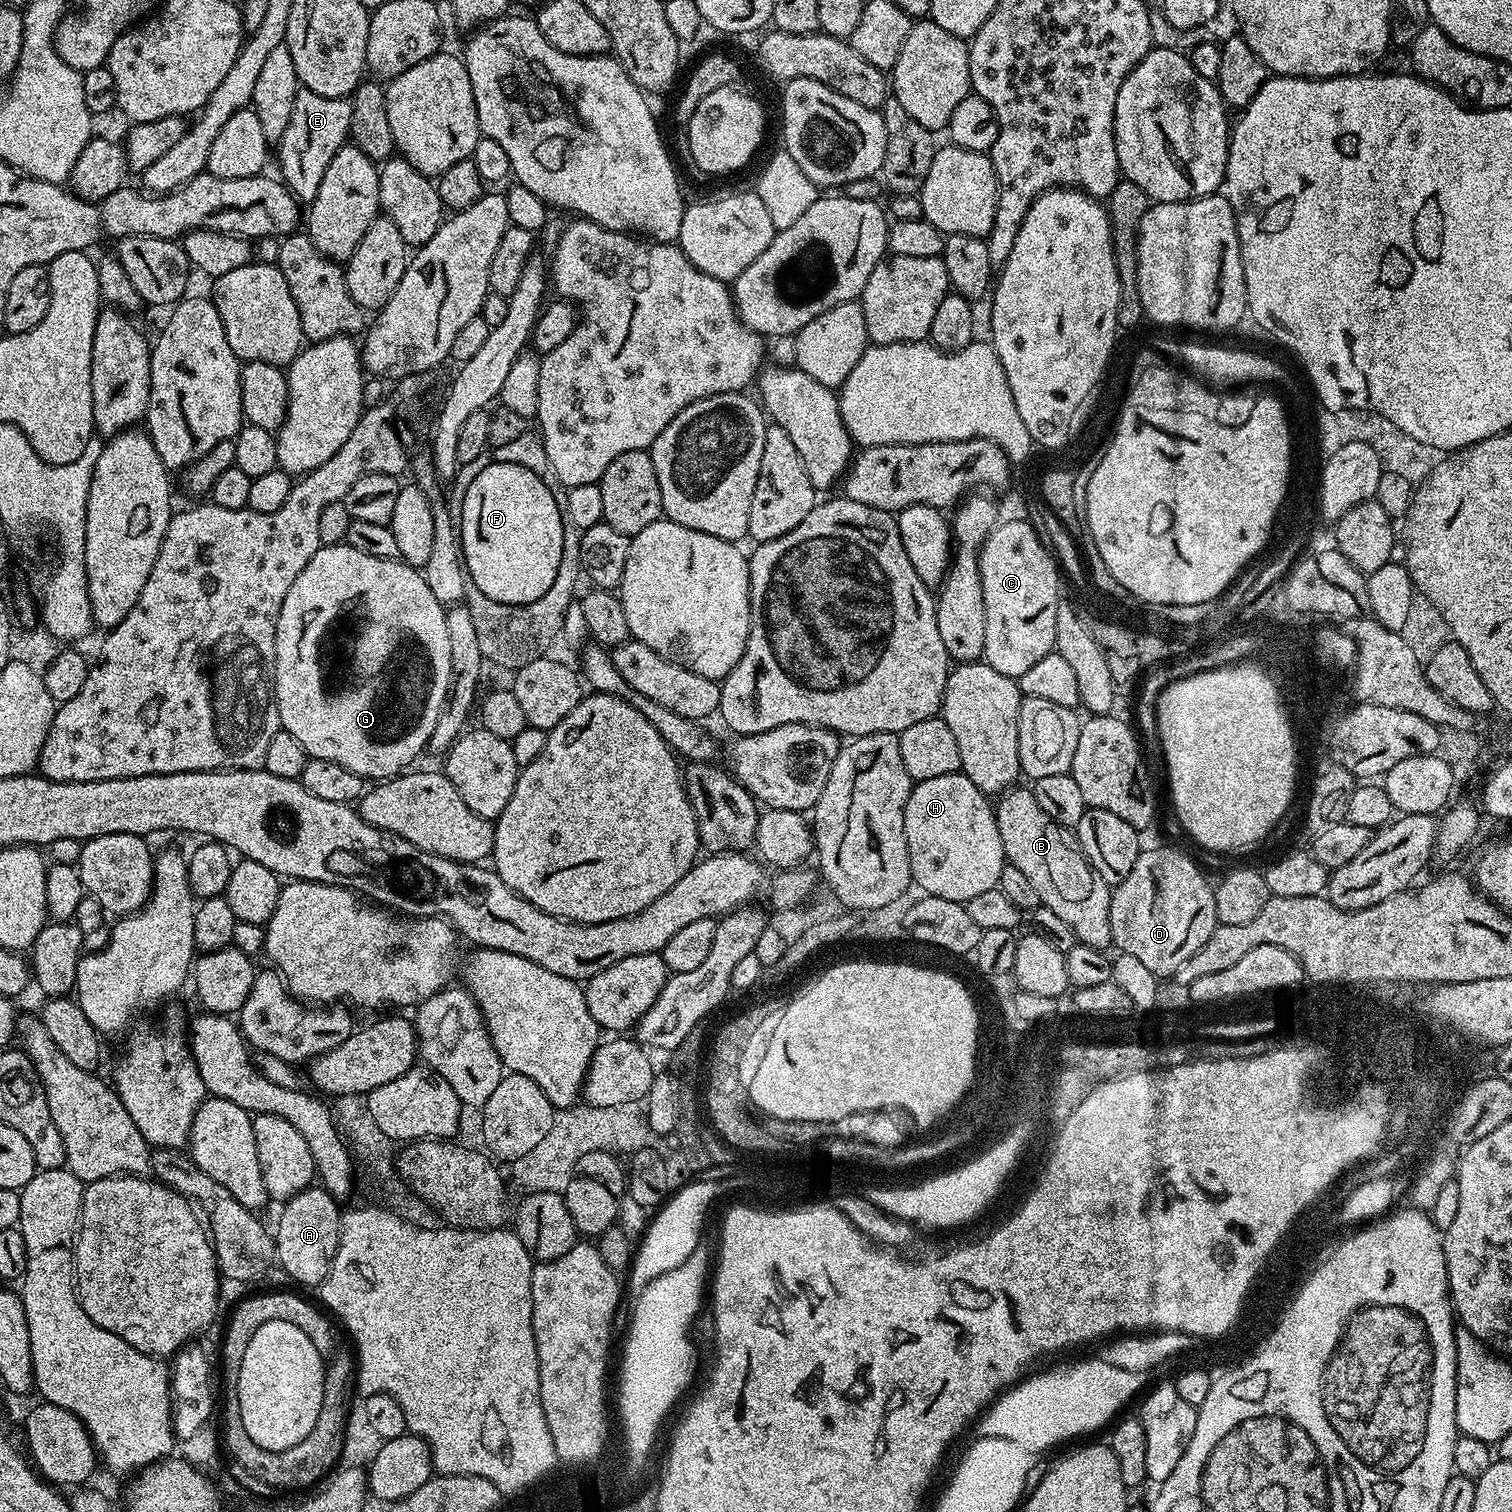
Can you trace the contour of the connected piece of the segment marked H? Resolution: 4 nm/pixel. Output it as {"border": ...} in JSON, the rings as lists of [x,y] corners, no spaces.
{"border":[[[963,772],[942,774],[939,778],[926,778],[913,783],[904,811],[904,833],[910,854],[912,878],[915,887],[921,888],[921,893],[950,898],[964,905],[970,898],[999,885],[1006,861],[1002,834],[998,834],[996,810],[989,797],[978,790],[978,786],[974,786],[974,782],[970,782],[970,778],[966,778]]]}

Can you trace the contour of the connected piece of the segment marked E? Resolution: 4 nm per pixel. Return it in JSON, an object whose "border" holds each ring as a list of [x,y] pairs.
{"border":[[[303,86],[296,91],[294,114],[290,114],[290,126],[286,126],[278,148],[279,175],[297,200],[310,202],[318,194],[318,185],[322,183],[322,174],[326,174],[326,166],[330,166],[330,158],[349,139],[351,109],[348,98],[322,98],[322,94],[314,94],[314,90]]]}

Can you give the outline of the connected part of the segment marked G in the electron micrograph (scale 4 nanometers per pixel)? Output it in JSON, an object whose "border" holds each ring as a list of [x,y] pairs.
{"border":[[[346,542],[325,544],[306,562],[302,574],[294,578],[294,586],[286,590],[282,610],[276,623],[276,701],[280,715],[280,727],[294,734],[302,742],[309,758],[326,758],[326,762],[338,762],[346,770],[364,777],[368,782],[383,782],[411,769],[419,752],[428,746],[430,734],[434,734],[434,722],[438,722],[438,710],[442,710],[446,698],[446,686],[450,686],[450,637],[446,635],[445,605],[434,598],[430,586],[426,586],[423,571],[411,568],[397,558],[374,558],[374,554],[362,554]]]}

